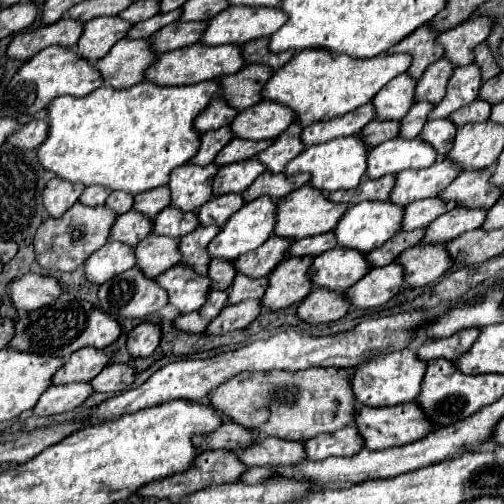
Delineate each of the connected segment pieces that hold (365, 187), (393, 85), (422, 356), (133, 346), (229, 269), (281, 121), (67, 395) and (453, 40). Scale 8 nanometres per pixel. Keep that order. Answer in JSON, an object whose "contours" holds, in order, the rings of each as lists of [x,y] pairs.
{"contours":[[[[383,176],[381,180],[365,178],[357,188],[335,190],[327,198],[333,202],[345,202],[345,204],[359,204],[363,200],[389,200],[393,184],[395,184],[395,176]]],[[[407,72],[393,78],[373,98],[373,104],[377,108],[377,118],[379,120],[401,120],[415,102],[415,86],[417,86],[417,80],[413,80]]],[[[465,328],[455,332],[449,338],[437,338],[437,340],[427,340],[417,348],[417,358],[423,362],[429,362],[433,358],[445,358],[445,360],[455,360],[461,354],[465,354],[473,342],[477,340],[481,330],[477,328]]],[[[143,322],[129,332],[127,348],[133,356],[149,356],[161,342],[161,326],[155,322]]],[[[213,258],[209,264],[209,276],[213,280],[213,290],[221,288],[221,290],[229,290],[233,284],[233,278],[237,274],[235,262],[233,260],[221,260],[221,258]]],[[[261,100],[259,104],[243,110],[231,124],[237,138],[247,140],[267,140],[277,138],[293,122],[293,112],[283,104],[273,104],[273,100]]],[[[89,382],[49,386],[33,410],[37,412],[37,416],[63,414],[63,412],[69,412],[69,410],[81,406],[91,394],[93,394],[93,388]]],[[[475,16],[451,30],[439,34],[437,42],[445,48],[445,58],[449,58],[455,66],[465,66],[475,60],[473,48],[481,44],[493,30],[495,18]]]]}

